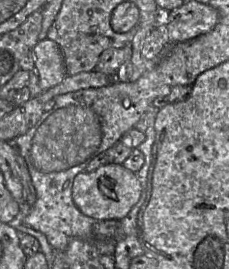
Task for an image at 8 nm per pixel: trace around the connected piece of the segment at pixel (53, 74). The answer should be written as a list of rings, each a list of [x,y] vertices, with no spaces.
[[[46,38],[39,41],[32,50],[35,59],[35,72],[39,75],[43,92],[60,84],[68,75],[64,56],[59,45]]]

